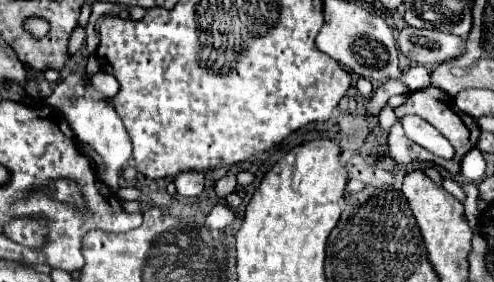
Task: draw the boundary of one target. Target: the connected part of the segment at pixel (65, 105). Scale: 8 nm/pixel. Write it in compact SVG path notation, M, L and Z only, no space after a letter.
M80 66L76 72L72 72L68 78L64 78L60 82L60 86L54 90L54 94L48 98L48 104L56 110L62 112L62 116L68 120L70 128L74 130L76 138L80 142L90 144L106 162L106 172L100 176L102 182L112 188L114 192L118 190L118 178L122 168L126 166L126 162L132 156L132 142L124 130L124 124L120 120L120 116L116 114L116 110L110 104L110 98L98 90L88 90L86 86L80 86L82 78L84 78L86 70Z

